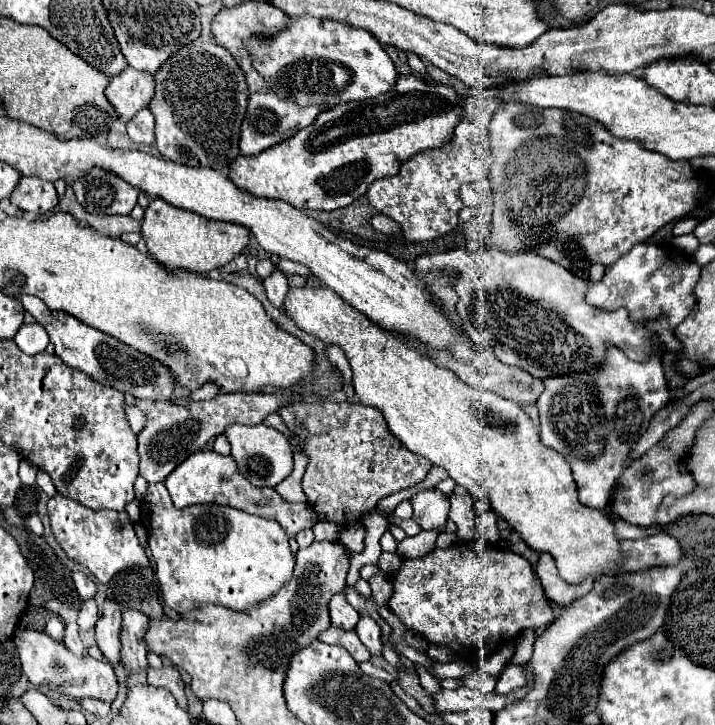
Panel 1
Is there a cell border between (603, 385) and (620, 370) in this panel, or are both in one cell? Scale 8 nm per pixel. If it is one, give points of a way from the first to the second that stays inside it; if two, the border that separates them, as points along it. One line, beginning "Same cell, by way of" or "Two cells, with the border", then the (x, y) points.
Same cell, by way of (611, 378)

